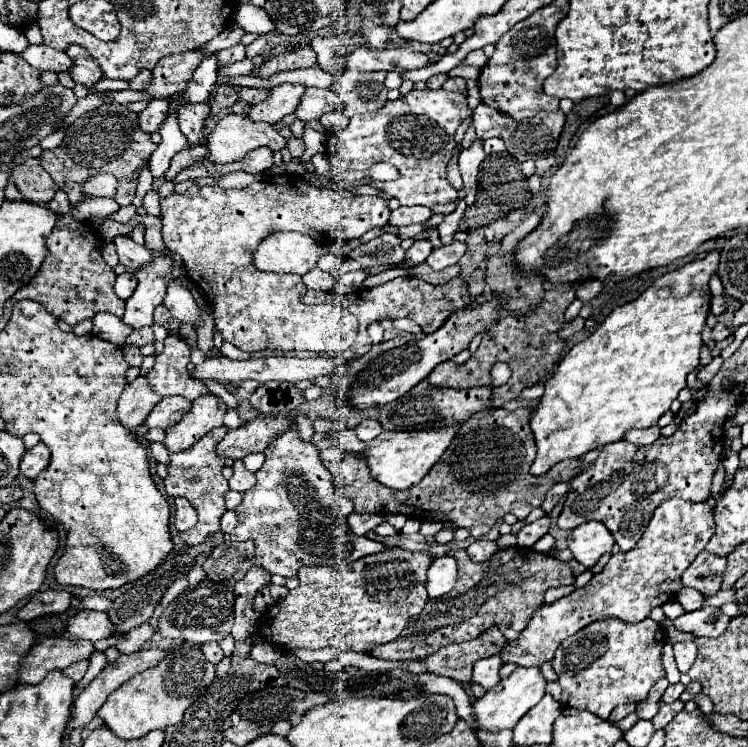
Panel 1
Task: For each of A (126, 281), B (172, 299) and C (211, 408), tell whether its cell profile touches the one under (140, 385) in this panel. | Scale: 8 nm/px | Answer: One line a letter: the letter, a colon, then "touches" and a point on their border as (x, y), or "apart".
A: apart
B: apart
C: apart

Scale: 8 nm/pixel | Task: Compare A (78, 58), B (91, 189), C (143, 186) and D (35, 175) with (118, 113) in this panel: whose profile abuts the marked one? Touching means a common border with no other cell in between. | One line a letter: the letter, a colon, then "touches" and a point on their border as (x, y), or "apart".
A: apart
B: touches (97, 174)
C: touches (137, 181)
D: touches (48, 173)

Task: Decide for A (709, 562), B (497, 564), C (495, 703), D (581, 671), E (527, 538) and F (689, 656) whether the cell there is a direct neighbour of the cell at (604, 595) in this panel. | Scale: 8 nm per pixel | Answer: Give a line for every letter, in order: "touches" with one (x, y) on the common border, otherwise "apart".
A: touches (688, 567)
B: touches (526, 623)
C: touches (528, 666)
D: touches (594, 622)
E: apart
F: apart

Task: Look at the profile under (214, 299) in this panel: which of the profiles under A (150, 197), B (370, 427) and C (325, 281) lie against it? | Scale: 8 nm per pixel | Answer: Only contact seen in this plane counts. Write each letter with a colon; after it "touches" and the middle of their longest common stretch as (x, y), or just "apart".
A: touches (159, 208)
B: apart
C: touches (304, 283)

